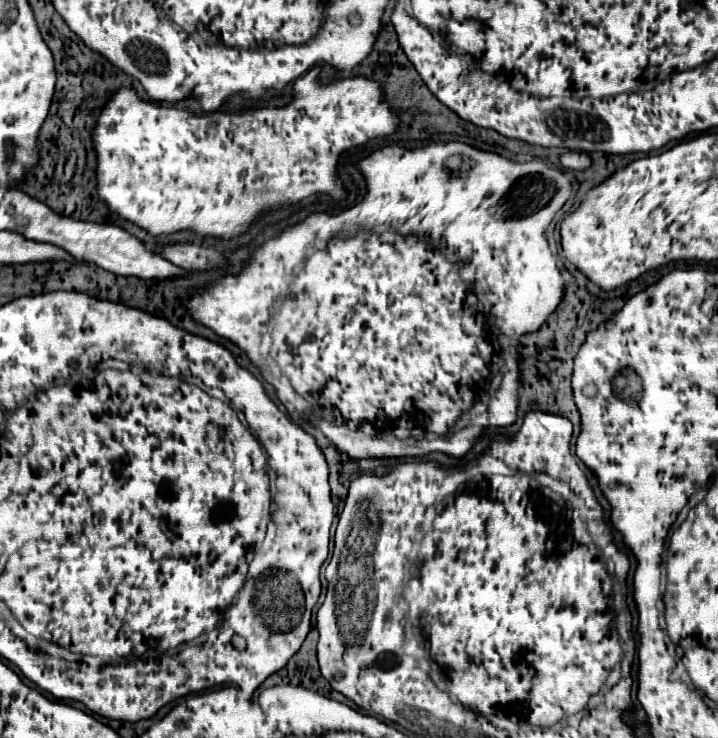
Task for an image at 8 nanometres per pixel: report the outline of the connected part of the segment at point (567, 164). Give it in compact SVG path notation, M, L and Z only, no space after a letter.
M567 151L563 155L559 155L559 163L563 169L567 171L577 171L577 169L587 169L591 165L589 155L585 153L577 153L577 151Z

